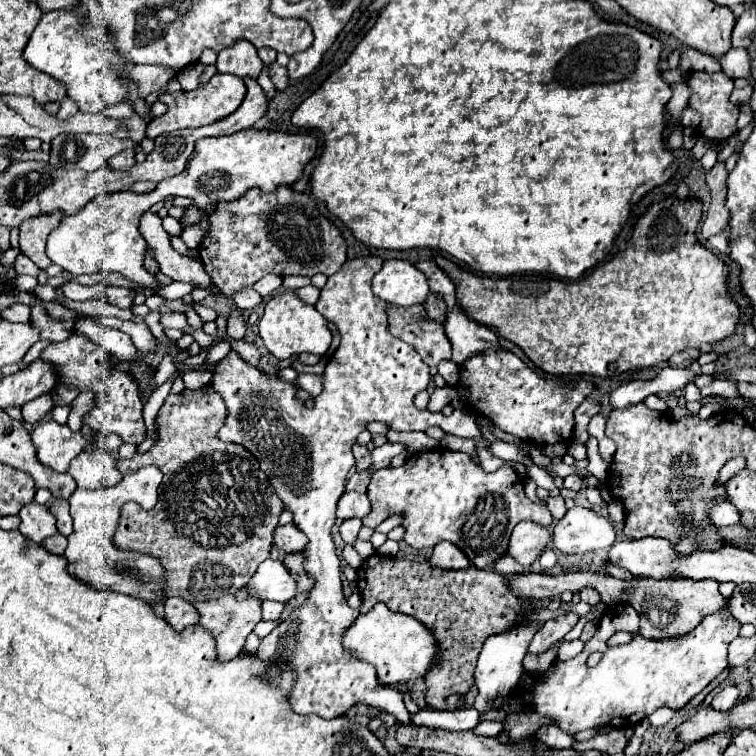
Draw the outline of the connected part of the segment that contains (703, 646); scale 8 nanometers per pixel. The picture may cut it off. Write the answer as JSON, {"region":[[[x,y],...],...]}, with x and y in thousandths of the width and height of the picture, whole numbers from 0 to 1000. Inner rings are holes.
{"region":[[[811,799],[808,810],[795,815],[787,841],[774,849],[766,868],[747,876],[734,873],[718,894],[694,892],[679,918],[694,937],[710,942],[713,947],[729,950],[731,958],[747,971],[763,971],[774,963],[792,963],[803,958],[808,963],[840,960],[874,934],[885,934],[890,939],[903,937],[940,899],[964,884],[962,854],[970,844],[975,844],[978,831],[980,825],[970,820],[959,804],[959,810],[933,815],[925,828],[903,844],[877,849],[856,847],[845,839],[845,812],[837,802]],[[819,833],[837,836],[837,849],[829,854],[806,857],[803,844]],[[784,862],[795,862],[798,870],[792,881],[776,884],[774,876]]]}

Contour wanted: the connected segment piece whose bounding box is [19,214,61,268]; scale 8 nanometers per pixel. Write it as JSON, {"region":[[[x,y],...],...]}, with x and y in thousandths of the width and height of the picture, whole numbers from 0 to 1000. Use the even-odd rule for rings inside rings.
{"region":[[[65,283],[65,286],[49,286],[44,291],[36,291],[36,296],[28,296],[25,307],[25,325],[33,339],[38,339],[52,354],[67,352],[65,339],[60,336],[60,320],[62,312],[78,299],[81,283]]]}

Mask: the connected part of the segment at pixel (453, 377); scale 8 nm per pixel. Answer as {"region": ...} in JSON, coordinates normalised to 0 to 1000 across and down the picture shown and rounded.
{"region":[[[597,476],[583,478],[579,483],[578,493],[583,496],[595,511],[603,511],[607,505],[607,483]]]}

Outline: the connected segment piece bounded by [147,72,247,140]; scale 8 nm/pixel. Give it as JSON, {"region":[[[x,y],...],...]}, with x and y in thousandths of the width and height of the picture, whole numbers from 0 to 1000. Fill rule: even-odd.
{"region":[[[290,95],[284,101],[279,101],[279,106],[274,111],[263,114],[255,122],[231,122],[231,124],[218,122],[218,124],[210,127],[210,135],[221,138],[221,148],[197,161],[194,183],[202,185],[210,177],[229,175],[229,172],[237,172],[237,169],[261,169],[261,167],[282,164],[282,161],[308,151],[319,140],[324,124],[327,124],[327,116],[324,116],[321,103],[306,101],[306,98],[290,98]]]}

